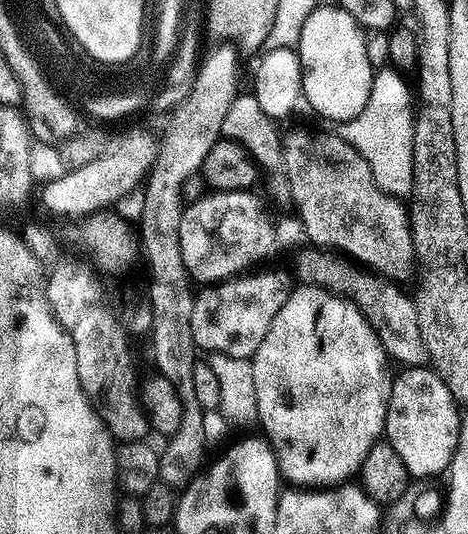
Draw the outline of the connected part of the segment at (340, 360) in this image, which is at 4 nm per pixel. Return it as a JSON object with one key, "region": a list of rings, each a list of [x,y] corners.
{"region":[[[303,285],[291,288],[288,299],[280,311],[276,311],[276,319],[272,319],[272,327],[268,327],[268,335],[264,335],[264,343],[254,352],[252,358],[252,379],[256,379],[256,420],[262,424],[261,432],[274,448],[274,458],[278,461],[278,472],[286,477],[294,487],[333,487],[349,482],[350,477],[359,472],[364,463],[364,455],[368,453],[374,442],[383,436],[386,427],[386,404],[390,398],[390,383],[392,373],[386,370],[388,358],[382,350],[378,333],[364,319],[364,315],[357,309],[353,301],[339,297],[337,293],[330,293],[319,285]]]}

